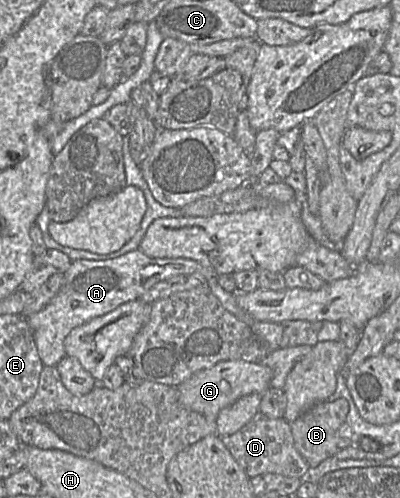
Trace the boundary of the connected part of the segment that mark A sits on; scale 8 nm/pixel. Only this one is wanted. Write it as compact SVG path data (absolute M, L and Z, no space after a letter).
M139 249L108 260L74 260L64 274L63 283L53 299L41 311L26 317L43 365L56 366L66 356L64 340L72 329L140 298L157 282L176 275L200 276L227 311L249 326L256 322L238 305L234 292L225 291L219 286L218 275L214 270L194 260L150 258Z

